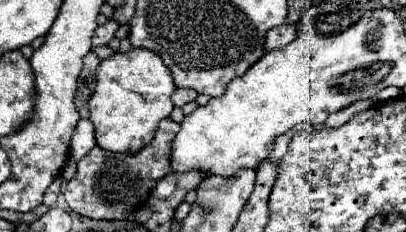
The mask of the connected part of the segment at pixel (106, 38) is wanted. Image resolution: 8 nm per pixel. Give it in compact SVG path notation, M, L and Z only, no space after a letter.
M114 20L98 26L94 30L94 36L92 36L92 46L104 46L104 44L108 44L116 36L116 30L118 30L118 24Z

